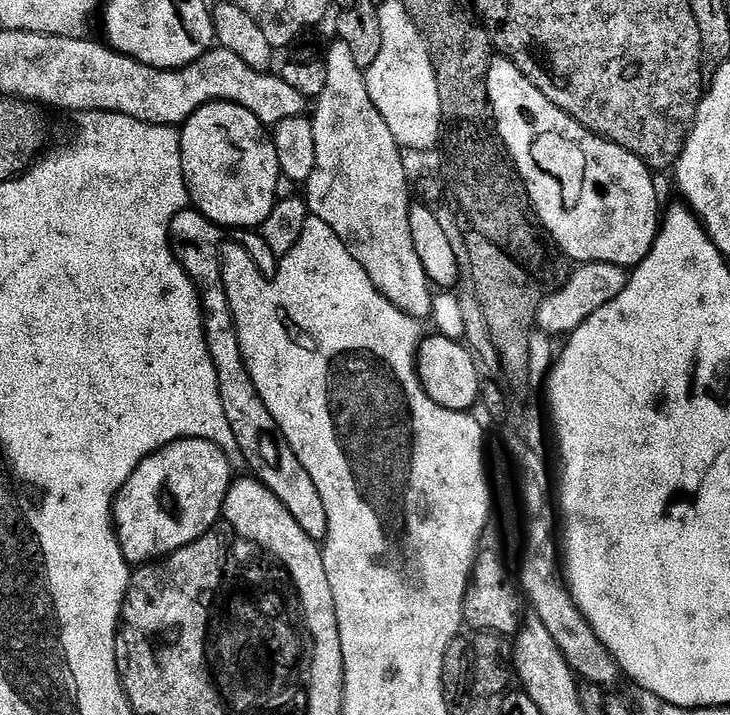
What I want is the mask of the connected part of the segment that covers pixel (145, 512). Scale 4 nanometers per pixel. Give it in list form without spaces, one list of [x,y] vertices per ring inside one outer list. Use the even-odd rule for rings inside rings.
[[[176,440],[153,456],[147,456],[138,470],[130,474],[114,501],[116,536],[129,565],[139,566],[161,559],[205,536],[221,519],[224,499],[234,479],[232,464],[230,457],[209,440]]]

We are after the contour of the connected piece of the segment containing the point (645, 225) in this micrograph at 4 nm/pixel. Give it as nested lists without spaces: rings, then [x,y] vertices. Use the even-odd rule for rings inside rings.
[[[511,58],[493,59],[488,68],[488,102],[492,106],[492,116],[496,119],[498,134],[504,145],[508,147],[512,163],[520,171],[524,185],[528,188],[537,219],[544,225],[544,229],[555,238],[557,246],[564,251],[564,255],[568,257],[569,261],[580,264],[613,264],[625,270],[635,268],[636,265],[643,262],[646,254],[650,254],[652,243],[656,240],[656,233],[660,231],[662,223],[662,207],[660,208],[660,200],[656,197],[656,184],[652,181],[653,169],[642,163],[634,153],[626,150],[622,145],[615,144],[612,140],[605,140],[603,136],[597,136],[588,128],[582,127],[571,111],[558,107],[551,95],[548,97],[534,81],[527,80],[524,75],[526,75],[525,69],[519,68]]]

